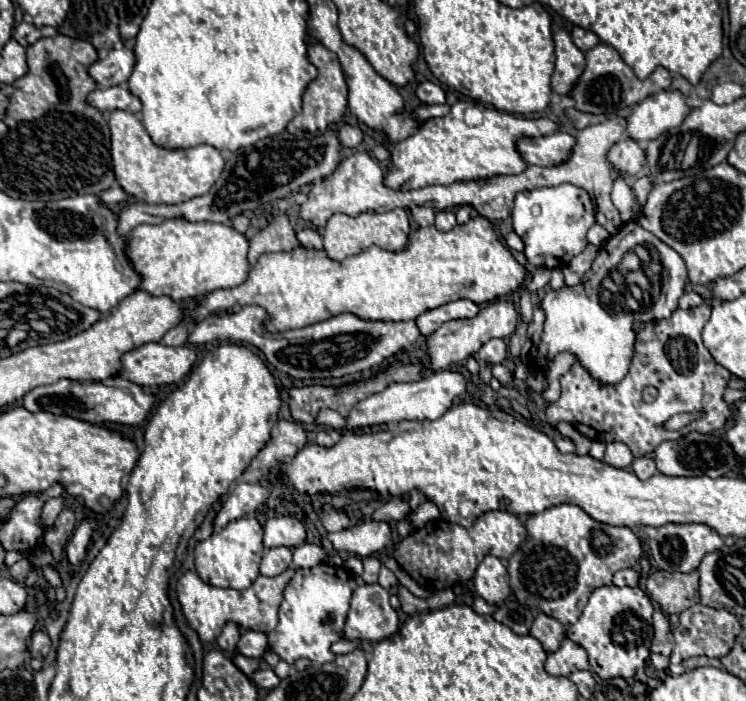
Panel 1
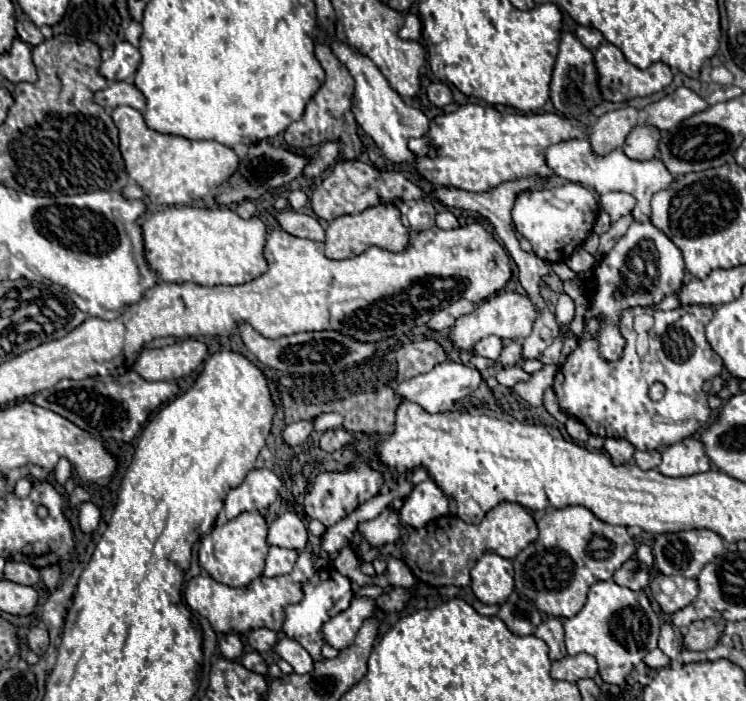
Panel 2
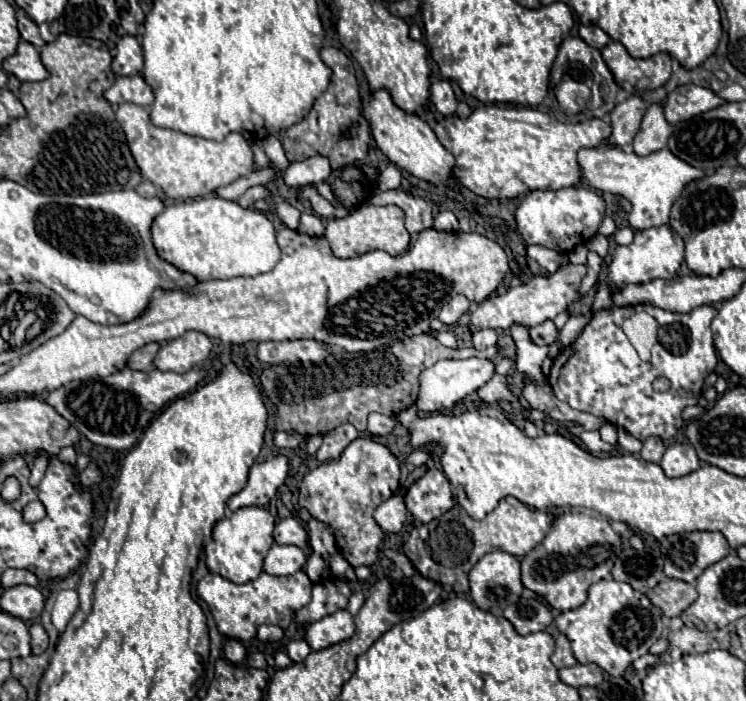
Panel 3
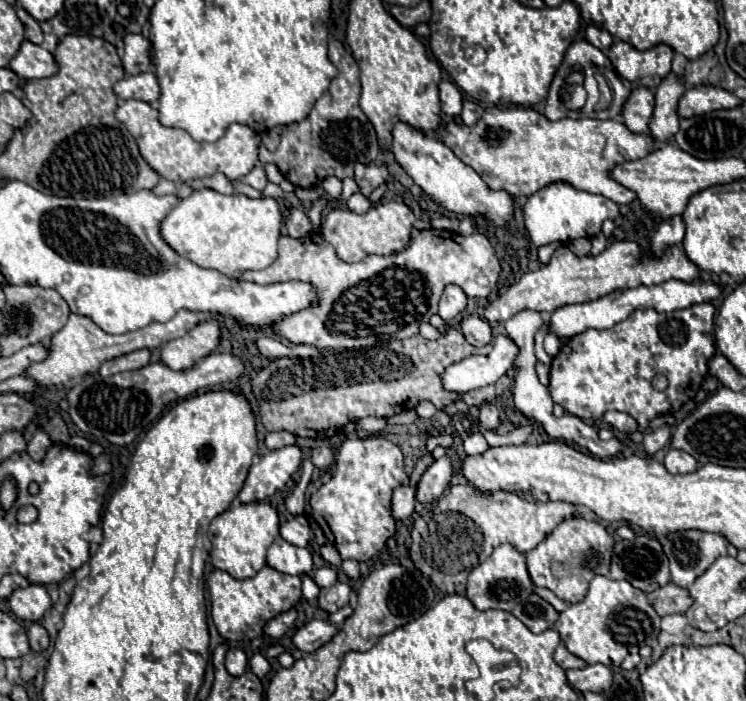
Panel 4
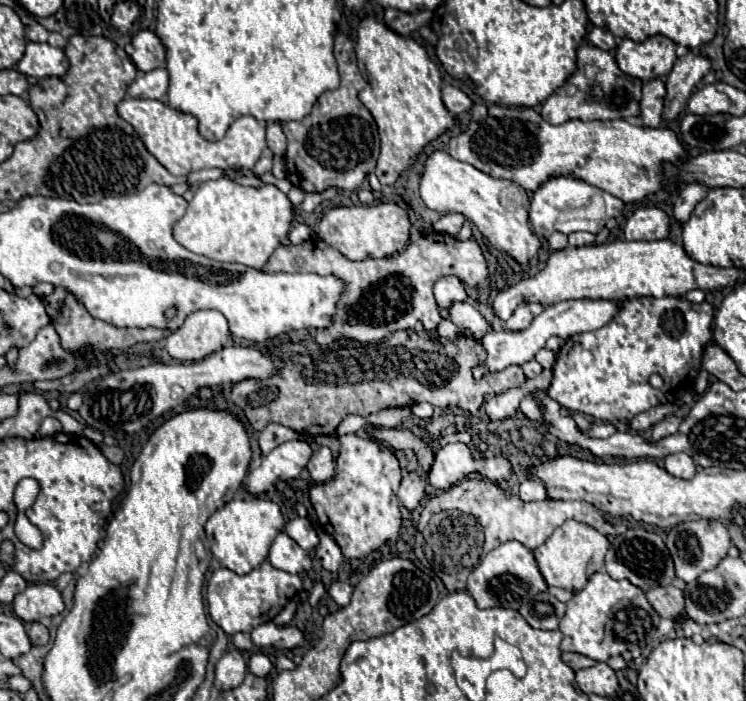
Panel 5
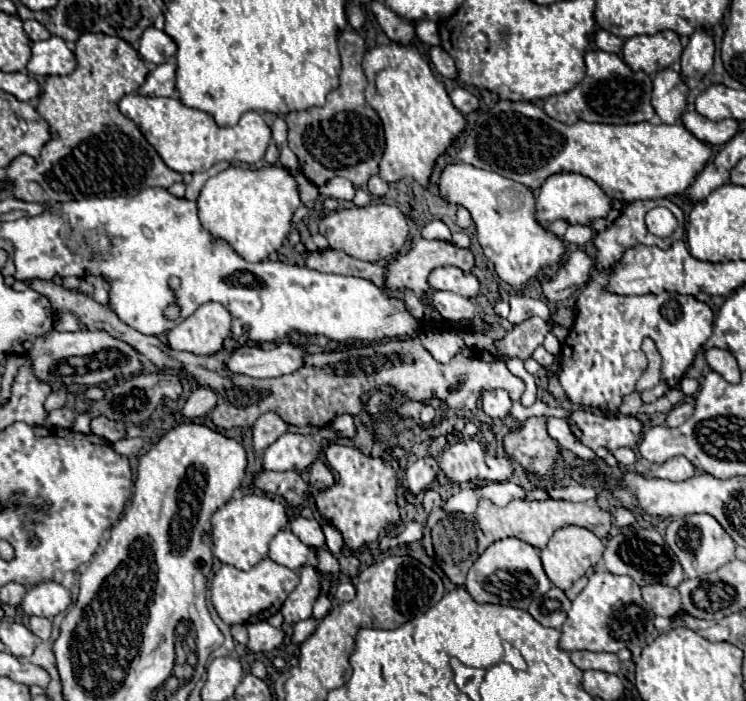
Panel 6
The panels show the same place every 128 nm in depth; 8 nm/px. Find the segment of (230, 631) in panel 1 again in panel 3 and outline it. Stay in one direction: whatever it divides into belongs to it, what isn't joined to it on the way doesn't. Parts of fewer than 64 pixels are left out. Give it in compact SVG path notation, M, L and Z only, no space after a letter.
M226 640L224 642L224 656L232 662L232 664L242 664L246 658L246 650L238 640Z

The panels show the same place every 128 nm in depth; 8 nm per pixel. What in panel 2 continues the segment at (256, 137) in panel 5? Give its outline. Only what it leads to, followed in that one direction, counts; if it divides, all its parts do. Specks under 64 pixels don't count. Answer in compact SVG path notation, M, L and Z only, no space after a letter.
M118 106L112 110L112 120L120 130L120 152L130 180L134 180L156 204L184 206L202 200L212 188L220 186L232 172L240 158L236 152L214 140L188 140L182 136L160 134L148 130L144 116L132 106Z

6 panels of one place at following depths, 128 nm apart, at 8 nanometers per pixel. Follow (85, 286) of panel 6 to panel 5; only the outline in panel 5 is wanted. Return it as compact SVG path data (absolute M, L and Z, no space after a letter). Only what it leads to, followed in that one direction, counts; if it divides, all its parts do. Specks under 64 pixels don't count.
M66 294L64 298L64 312L52 322L56 332L60 332L60 340L62 340L62 346L68 348L68 350L74 350L74 352L82 352L90 346L96 346L100 350L126 350L126 348L132 348L134 344L140 344L140 342L156 342L156 340L162 340L170 334L170 330L156 330L156 328L146 328L146 330L140 330L140 328L134 328L134 330L122 330L122 328L116 328L116 326L110 326L102 320L96 320L88 314L88 310L80 304L80 300L76 300L76 296L72 294Z

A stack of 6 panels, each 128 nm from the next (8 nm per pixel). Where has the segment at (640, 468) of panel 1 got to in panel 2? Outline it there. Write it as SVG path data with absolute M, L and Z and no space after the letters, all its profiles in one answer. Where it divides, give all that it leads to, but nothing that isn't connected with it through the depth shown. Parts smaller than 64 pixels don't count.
M652 450L652 452L634 452L634 462L642 468L642 470L650 470L650 468L658 468L660 466L660 452Z

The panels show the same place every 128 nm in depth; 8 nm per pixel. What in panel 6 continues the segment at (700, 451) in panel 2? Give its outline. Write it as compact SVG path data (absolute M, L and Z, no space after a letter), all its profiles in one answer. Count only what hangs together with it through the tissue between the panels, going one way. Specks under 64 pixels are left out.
M676 456L670 458L668 462L664 462L662 466L656 468L656 478L664 478L664 480L672 480L672 482L682 482L694 476L694 466L684 458L684 456Z

